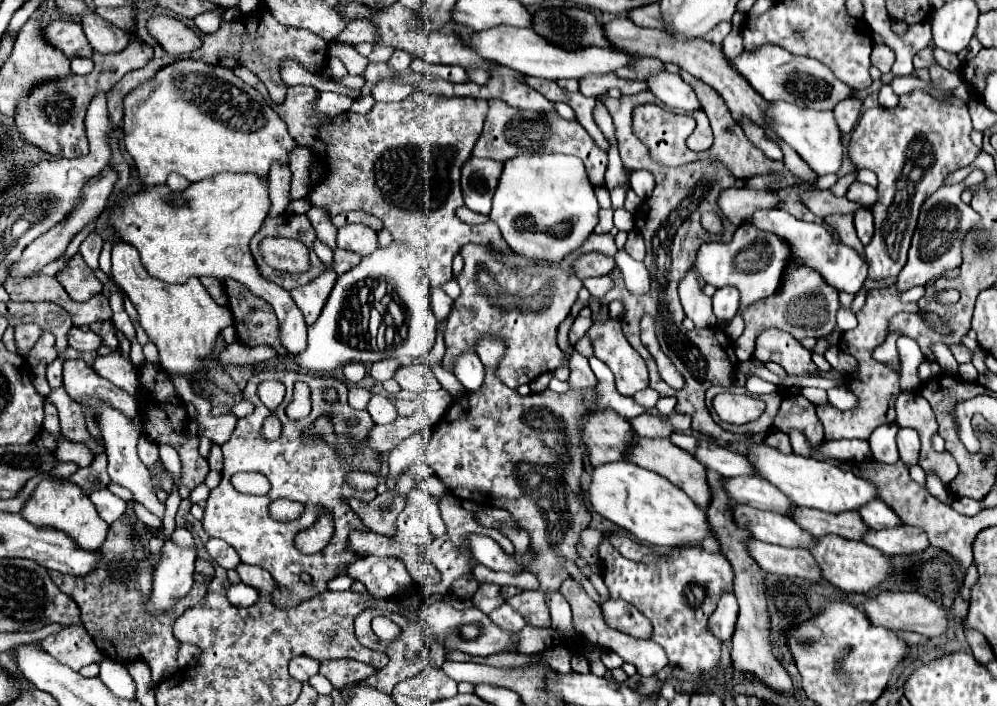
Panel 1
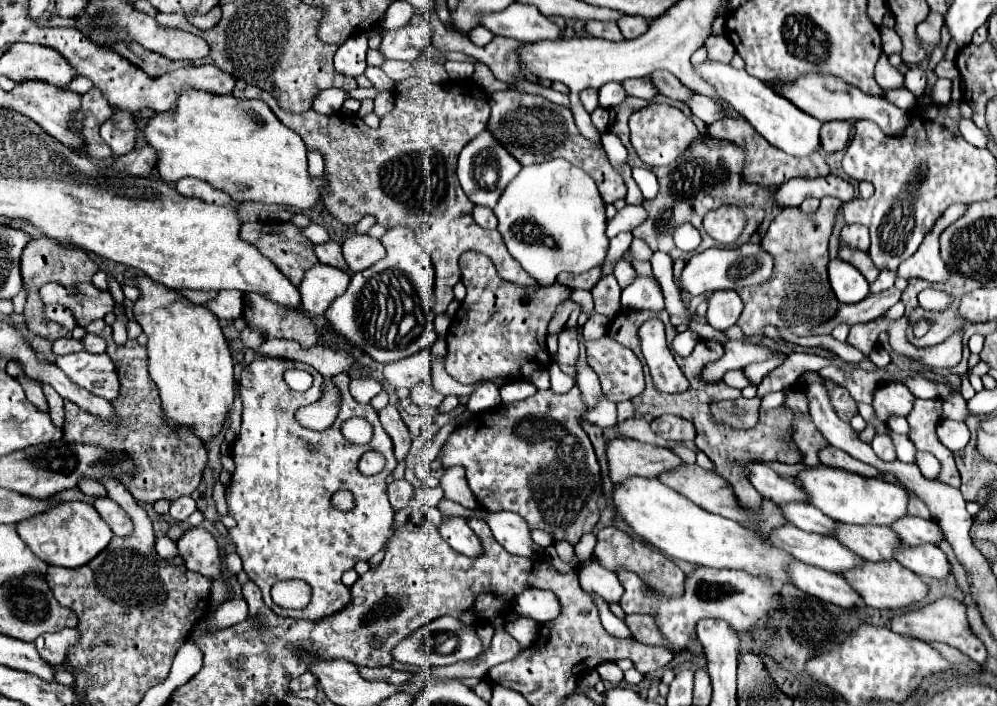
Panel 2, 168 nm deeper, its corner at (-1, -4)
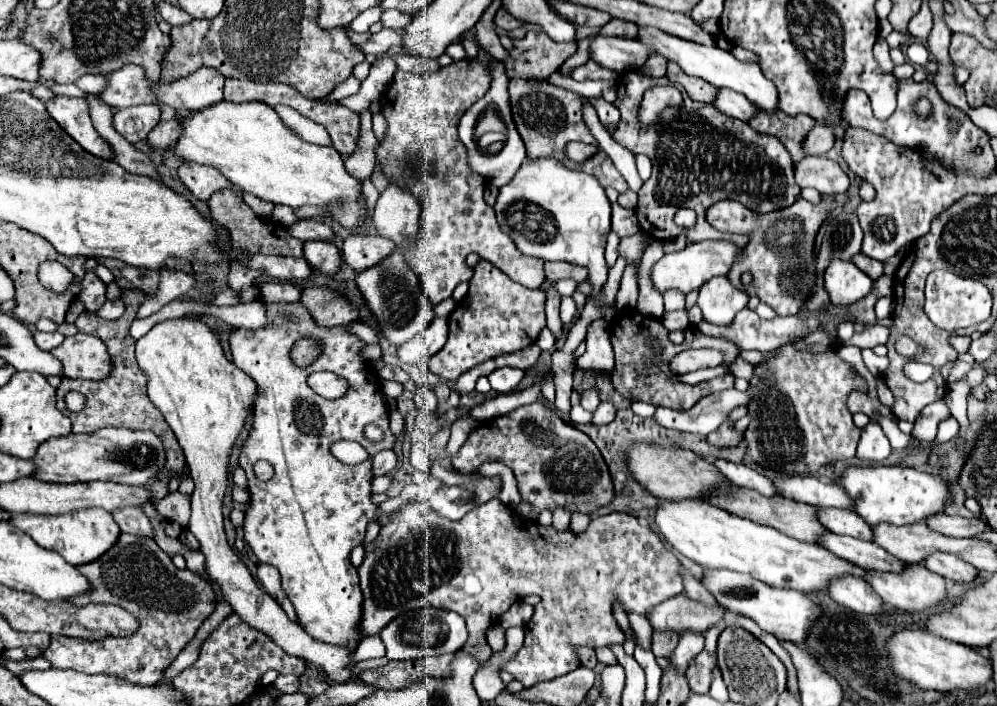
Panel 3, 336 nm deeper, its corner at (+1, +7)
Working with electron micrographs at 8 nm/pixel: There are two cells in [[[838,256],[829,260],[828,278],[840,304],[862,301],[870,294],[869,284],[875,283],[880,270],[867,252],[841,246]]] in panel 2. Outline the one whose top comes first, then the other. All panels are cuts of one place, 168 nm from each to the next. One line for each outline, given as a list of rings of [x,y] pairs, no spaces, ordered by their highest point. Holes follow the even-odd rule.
[[[841,246],[837,255],[842,261],[846,261],[847,263],[850,263],[850,265],[856,267],[858,271],[864,275],[868,284],[876,282],[880,270],[874,266],[874,262],[872,262],[872,259],[867,252],[849,248],[847,246]]]
[[[839,257],[829,260],[827,272],[832,291],[840,304],[860,302],[870,294],[869,284],[864,275]]]

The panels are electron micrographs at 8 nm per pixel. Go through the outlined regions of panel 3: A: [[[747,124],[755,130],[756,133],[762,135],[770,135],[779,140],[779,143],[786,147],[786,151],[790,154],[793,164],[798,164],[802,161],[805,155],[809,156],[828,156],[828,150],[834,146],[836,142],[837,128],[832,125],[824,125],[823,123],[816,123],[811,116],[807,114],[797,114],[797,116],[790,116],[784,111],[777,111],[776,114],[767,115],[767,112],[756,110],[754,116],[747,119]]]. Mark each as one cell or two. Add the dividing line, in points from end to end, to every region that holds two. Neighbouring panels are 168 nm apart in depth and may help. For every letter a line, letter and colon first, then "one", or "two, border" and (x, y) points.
A: two, border (817, 123), (805, 136), (803, 143), (803, 152), (805, 154)

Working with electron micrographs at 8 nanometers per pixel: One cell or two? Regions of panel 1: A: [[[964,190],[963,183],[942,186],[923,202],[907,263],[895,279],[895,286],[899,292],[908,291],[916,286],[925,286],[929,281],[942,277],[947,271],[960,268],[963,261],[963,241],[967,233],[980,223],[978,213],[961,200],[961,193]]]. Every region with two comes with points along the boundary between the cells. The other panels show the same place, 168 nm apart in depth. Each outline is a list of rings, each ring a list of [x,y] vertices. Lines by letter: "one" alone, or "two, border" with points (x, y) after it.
A: one

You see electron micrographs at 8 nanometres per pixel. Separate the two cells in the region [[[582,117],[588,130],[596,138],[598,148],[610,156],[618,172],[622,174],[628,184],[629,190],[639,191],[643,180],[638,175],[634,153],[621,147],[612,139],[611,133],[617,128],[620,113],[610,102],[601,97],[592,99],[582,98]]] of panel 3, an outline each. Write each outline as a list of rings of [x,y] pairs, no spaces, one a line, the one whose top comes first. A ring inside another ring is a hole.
[[[601,97],[592,98],[589,99],[589,101],[592,106],[594,106],[602,127],[609,130],[610,133],[613,133],[621,118],[619,110],[617,110],[617,108],[614,107],[610,102],[601,99]]]
[[[582,98],[582,102],[584,123],[586,123],[586,127],[588,127],[592,136],[596,138],[598,148],[610,156],[614,166],[616,166],[618,172],[626,180],[629,190],[639,191],[641,186],[643,186],[643,180],[638,175],[634,153],[628,151],[627,148],[621,147],[618,142],[612,139],[610,131],[602,127],[597,112],[589,99]]]

